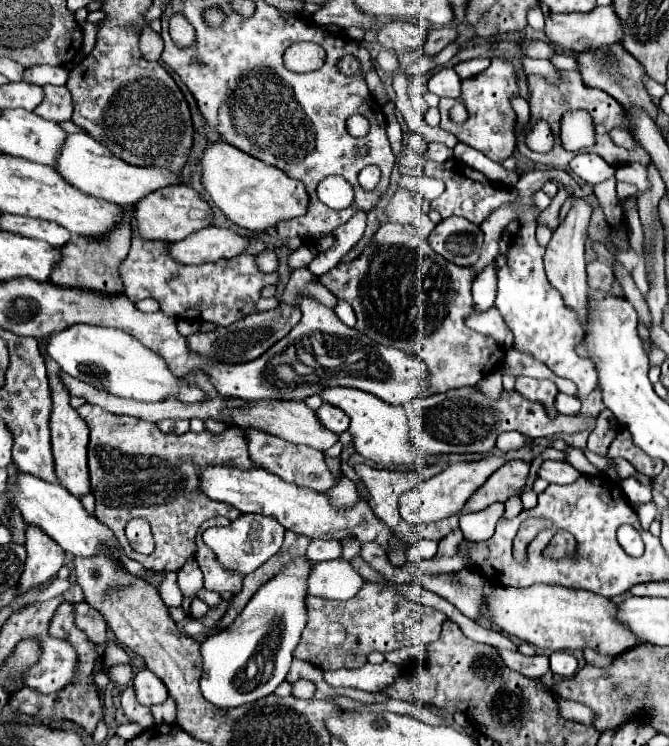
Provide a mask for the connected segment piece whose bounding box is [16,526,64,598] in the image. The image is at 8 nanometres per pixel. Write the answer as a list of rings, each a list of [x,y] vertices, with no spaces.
[[[28,526],[26,530],[26,550],[28,560],[16,588],[16,598],[50,580],[64,566],[64,550],[36,526]]]

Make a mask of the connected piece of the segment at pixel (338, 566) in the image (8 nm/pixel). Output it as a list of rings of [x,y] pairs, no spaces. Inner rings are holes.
[[[346,558],[318,562],[312,566],[306,582],[306,592],[310,596],[320,596],[328,600],[348,600],[358,594],[364,578],[352,570]]]

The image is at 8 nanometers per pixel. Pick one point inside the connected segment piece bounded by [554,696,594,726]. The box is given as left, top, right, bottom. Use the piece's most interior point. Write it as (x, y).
(570, 710)

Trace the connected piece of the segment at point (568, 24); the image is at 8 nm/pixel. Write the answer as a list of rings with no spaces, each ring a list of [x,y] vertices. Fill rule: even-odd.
[[[600,6],[600,8],[586,12],[586,14],[578,14],[578,12],[550,14],[550,18],[546,18],[546,30],[544,32],[554,44],[558,44],[566,50],[574,50],[574,52],[588,52],[588,50],[594,50],[600,46],[622,44],[622,38],[624,38],[620,18],[616,16],[614,6]]]

